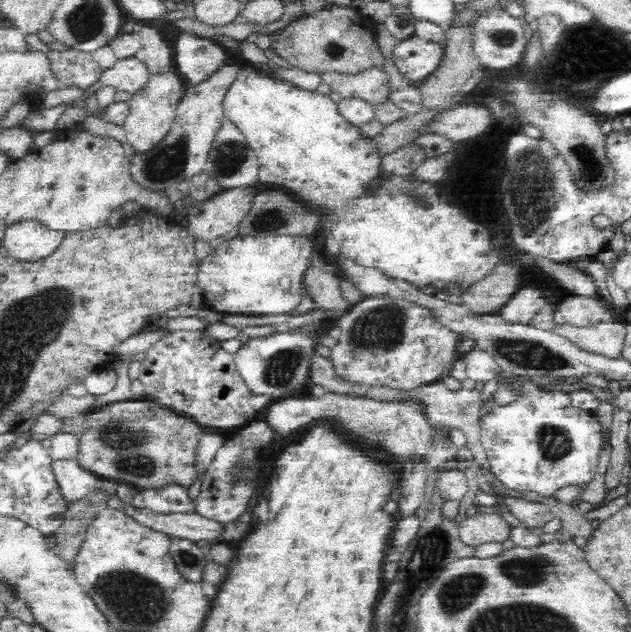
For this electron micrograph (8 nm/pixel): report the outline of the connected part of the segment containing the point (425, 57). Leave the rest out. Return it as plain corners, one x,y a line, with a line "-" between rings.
413,34
394,47
392,58
405,83
415,85
437,70
444,50
444,42
424,40

